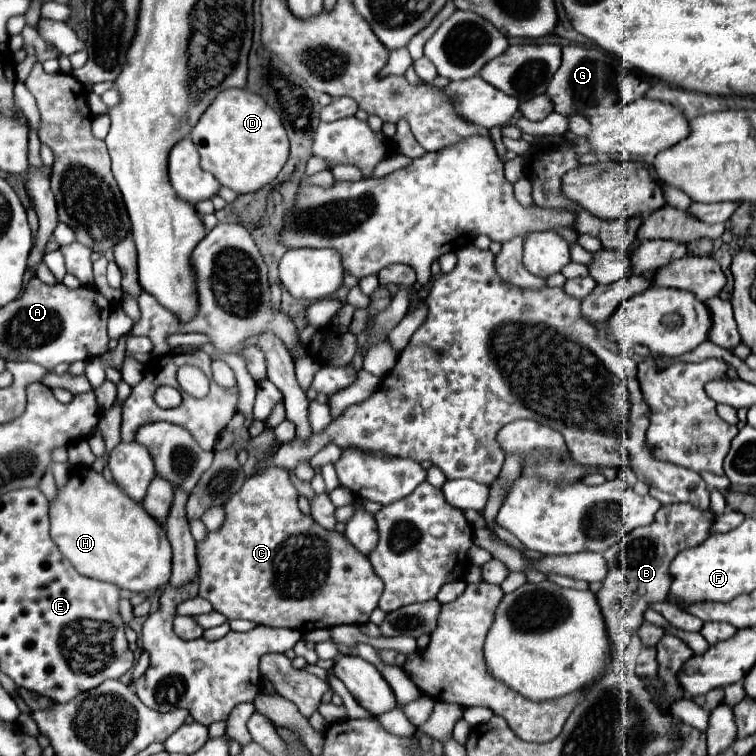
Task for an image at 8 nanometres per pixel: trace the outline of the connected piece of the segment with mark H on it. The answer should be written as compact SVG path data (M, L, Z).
M77 470L49 506L51 538L83 576L117 584L129 592L157 592L169 584L171 546L167 532L141 504L95 470Z

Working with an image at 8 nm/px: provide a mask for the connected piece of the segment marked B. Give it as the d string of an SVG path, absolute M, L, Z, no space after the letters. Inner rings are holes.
M691 504L661 506L655 514L653 524L641 526L641 528L625 534L621 542L613 544L603 554L607 560L609 574L605 576L603 586L597 592L597 600L603 610L607 630L613 640L613 648L615 648L609 672L619 664L621 654L623 654L627 642L631 640L633 630L637 630L643 622L645 610L651 604L663 602L667 598L669 584L671 584L667 570L669 570L671 560L677 556L677 552L681 552L689 546L701 544L707 538L711 522L713 522L713 514L709 510L701 512Z

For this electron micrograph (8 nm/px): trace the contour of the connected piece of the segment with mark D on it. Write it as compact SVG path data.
M243 88L223 90L211 102L191 132L191 140L201 154L201 168L211 172L221 186L237 194L255 192L269 184L283 168L289 156L289 138L277 112L265 100Z

